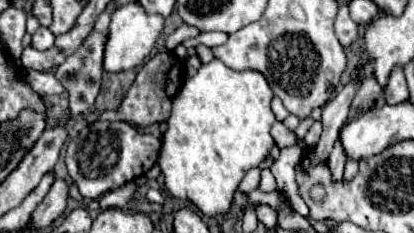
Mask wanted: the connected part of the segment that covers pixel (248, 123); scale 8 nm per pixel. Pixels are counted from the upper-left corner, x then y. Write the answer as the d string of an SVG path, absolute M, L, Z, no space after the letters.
M218 59L202 65L200 71L194 77L186 79L182 85L180 93L174 97L172 113L166 119L168 129L162 137L162 151L158 157L166 189L176 199L192 201L208 217L228 213L246 171L258 167L270 155L274 145L270 135L270 127L276 121L270 109L272 97L272 89L268 87L264 75L258 71L234 71Z

